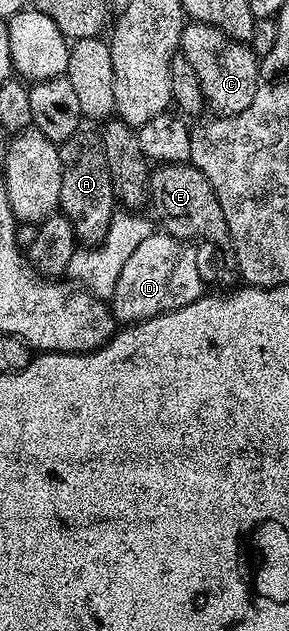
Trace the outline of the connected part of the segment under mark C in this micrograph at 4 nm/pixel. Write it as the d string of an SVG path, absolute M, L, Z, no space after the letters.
M189 21L181 34L179 51L187 57L187 61L191 61L201 82L206 108L210 112L213 110L214 116L238 115L247 109L247 105L251 105L262 78L259 57L249 43L232 39L215 25Z

